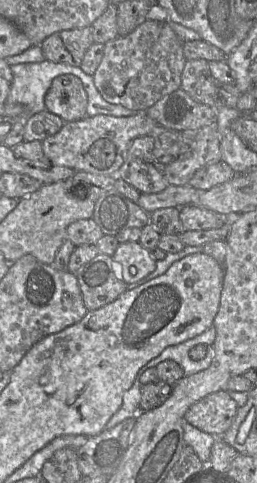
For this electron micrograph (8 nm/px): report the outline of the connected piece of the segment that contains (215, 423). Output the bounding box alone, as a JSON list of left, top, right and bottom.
[184,391,238,437]

